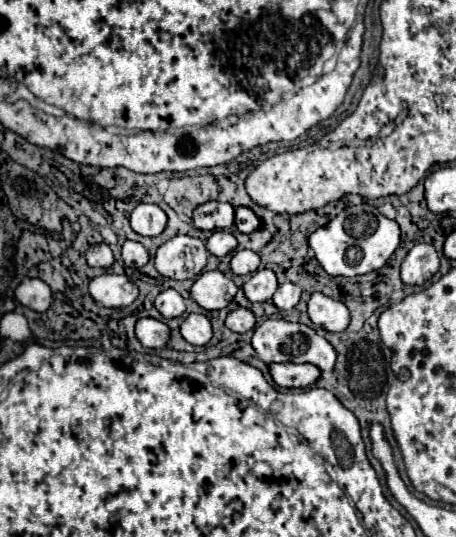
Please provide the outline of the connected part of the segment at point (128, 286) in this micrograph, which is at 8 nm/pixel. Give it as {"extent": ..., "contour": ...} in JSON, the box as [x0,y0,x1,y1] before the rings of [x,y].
{"extent":[90,274,138,308],"contour":[[[102,274],[90,282],[90,296],[104,308],[124,308],[138,298],[138,286],[126,276]]]}

